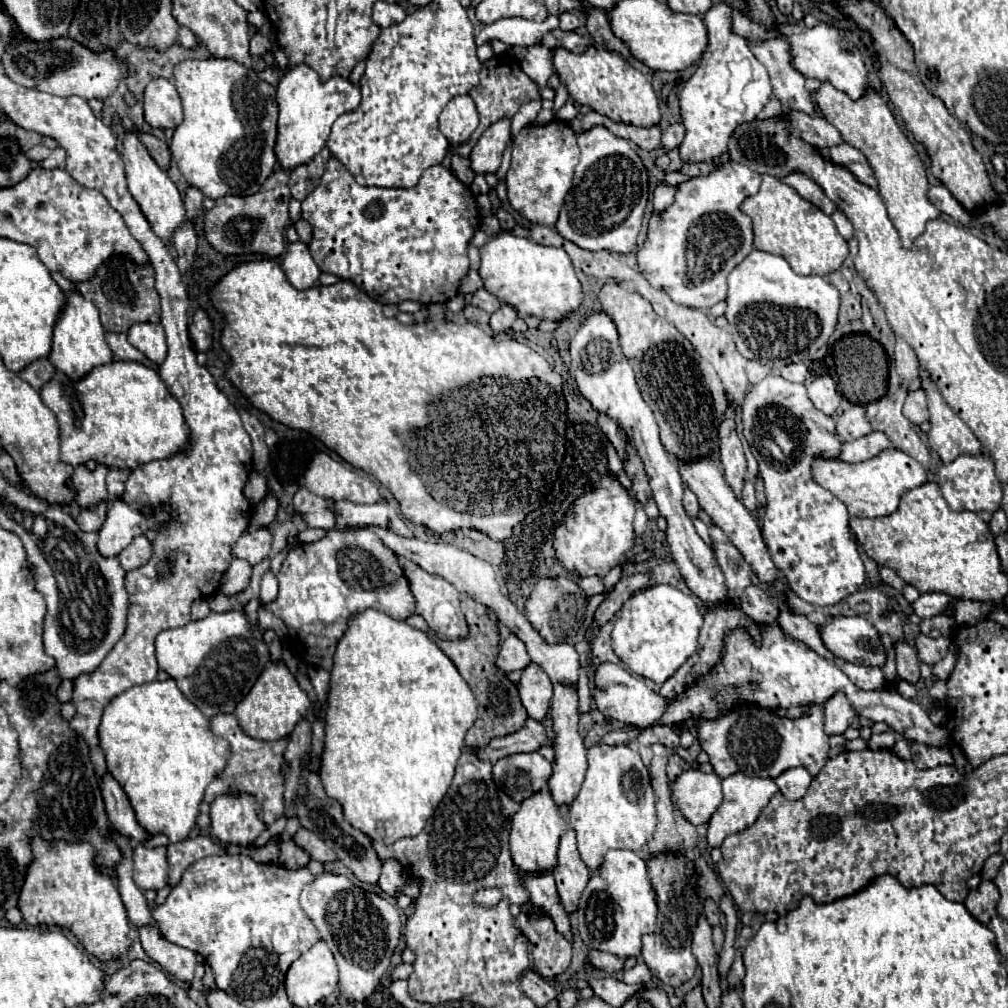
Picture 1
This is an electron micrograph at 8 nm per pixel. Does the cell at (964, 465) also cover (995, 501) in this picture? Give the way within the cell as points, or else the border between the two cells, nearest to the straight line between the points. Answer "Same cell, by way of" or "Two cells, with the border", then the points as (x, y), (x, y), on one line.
Same cell, by way of (988, 466), (987, 495)

